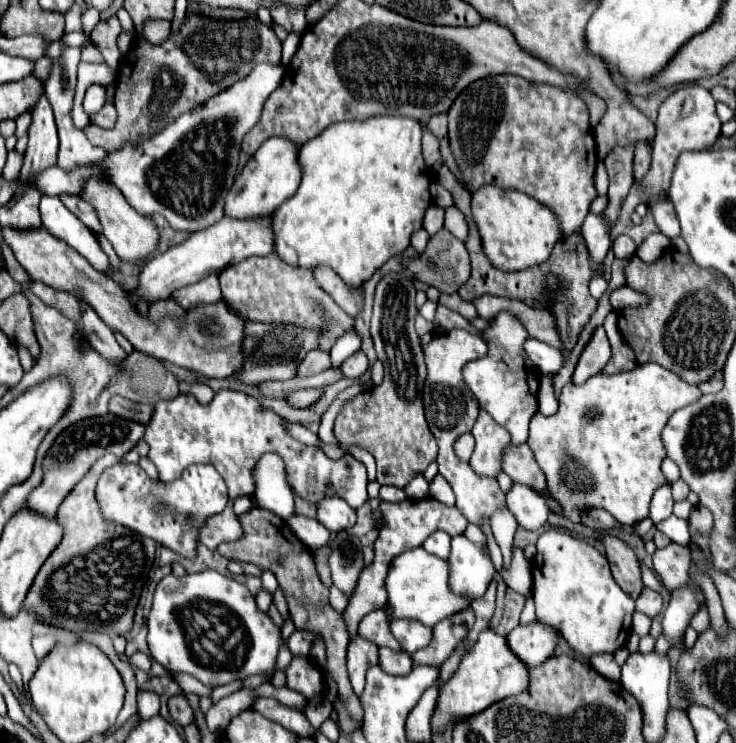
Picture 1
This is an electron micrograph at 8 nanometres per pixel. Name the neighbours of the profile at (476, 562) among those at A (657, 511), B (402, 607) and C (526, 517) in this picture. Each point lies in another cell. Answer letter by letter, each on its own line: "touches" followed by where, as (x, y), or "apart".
A: apart
B: touches (449, 586)
C: apart

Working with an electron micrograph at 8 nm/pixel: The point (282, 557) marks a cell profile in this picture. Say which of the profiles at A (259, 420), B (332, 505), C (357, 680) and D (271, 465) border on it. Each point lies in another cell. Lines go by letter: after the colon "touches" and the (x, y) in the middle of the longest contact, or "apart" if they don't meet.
A: touches (234, 540)
B: apart
C: touches (347, 671)
D: touches (271, 512)

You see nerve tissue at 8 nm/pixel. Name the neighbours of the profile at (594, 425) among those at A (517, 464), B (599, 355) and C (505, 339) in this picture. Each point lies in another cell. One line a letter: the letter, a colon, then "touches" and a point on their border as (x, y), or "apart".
A: touches (546, 479)
B: touches (585, 380)
C: touches (528, 426)

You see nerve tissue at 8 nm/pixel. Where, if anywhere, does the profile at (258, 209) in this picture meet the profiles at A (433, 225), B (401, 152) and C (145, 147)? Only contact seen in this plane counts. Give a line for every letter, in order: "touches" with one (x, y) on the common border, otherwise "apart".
A: apart
B: touches (299, 182)
C: touches (227, 192)

